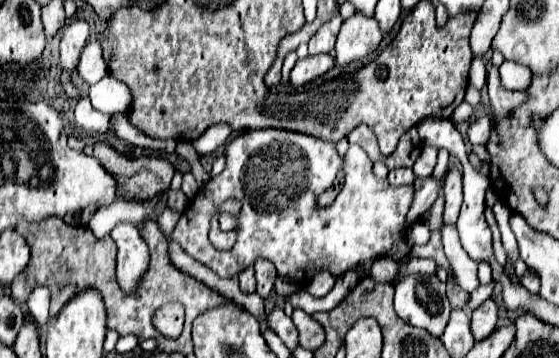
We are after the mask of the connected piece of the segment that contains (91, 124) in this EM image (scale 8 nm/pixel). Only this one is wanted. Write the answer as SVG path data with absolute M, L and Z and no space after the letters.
M82 99L76 105L76 125L82 127L84 131L88 131L90 134L115 134L115 130L111 125L111 116L104 117L102 113L94 111L94 107L90 105L88 99Z

